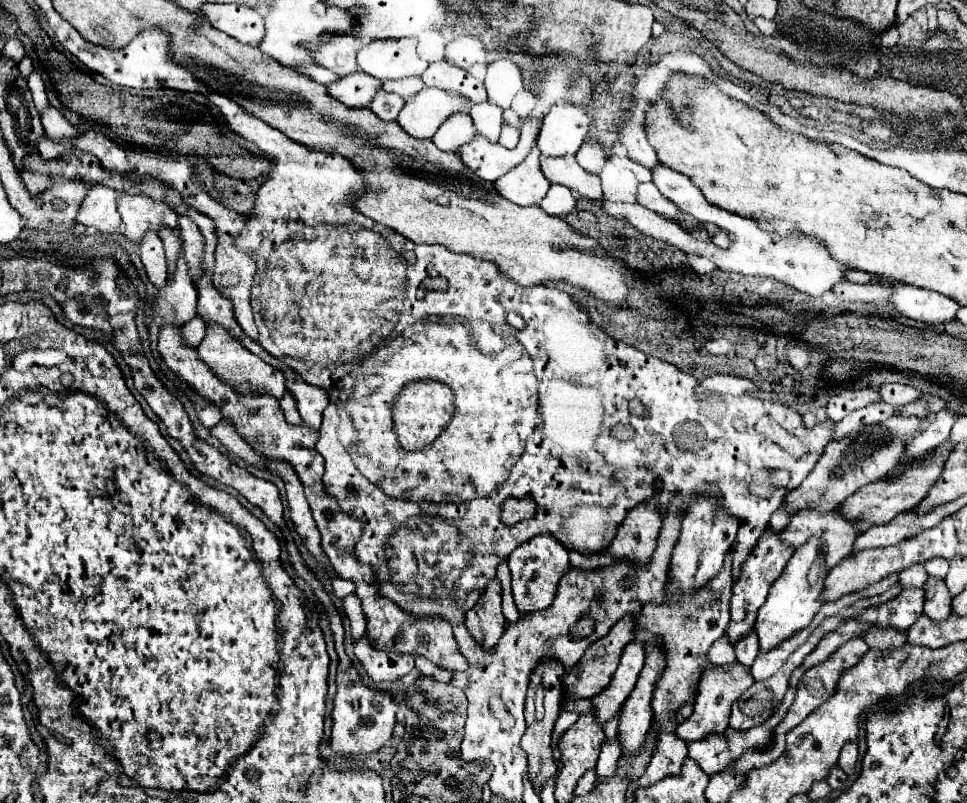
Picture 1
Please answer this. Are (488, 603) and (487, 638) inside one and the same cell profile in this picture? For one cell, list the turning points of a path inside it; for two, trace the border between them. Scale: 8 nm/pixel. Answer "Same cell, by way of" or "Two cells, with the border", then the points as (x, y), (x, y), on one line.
Same cell, by way of (487, 621)

